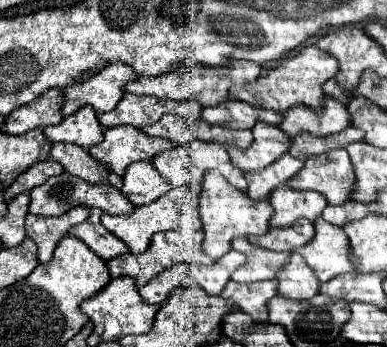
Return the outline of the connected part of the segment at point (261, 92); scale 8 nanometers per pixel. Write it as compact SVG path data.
M312 45L312 47L302 49L300 53L284 59L284 65L262 73L258 81L254 81L250 85L236 85L232 89L232 97L242 99L242 101L246 101L250 105L256 105L256 107L262 107L262 109L278 111L278 113L284 113L294 105L306 105L314 113L318 113L318 111L322 111L324 99L326 99L326 93L324 93L322 85L330 77L334 77L336 73L338 73L336 57L332 57L332 55L328 55L322 49Z

